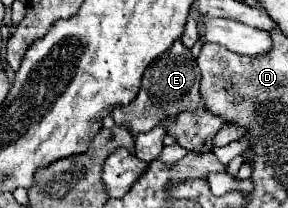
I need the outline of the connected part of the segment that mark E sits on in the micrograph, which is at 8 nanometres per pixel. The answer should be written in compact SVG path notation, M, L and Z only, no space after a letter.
M176 40L170 50L160 54L146 68L138 96L128 106L114 108L112 118L116 120L116 124L130 126L132 134L150 132L168 114L196 110L200 106L200 90L198 88L200 88L200 68L196 66L196 60L194 60L190 48L186 48L180 40Z

